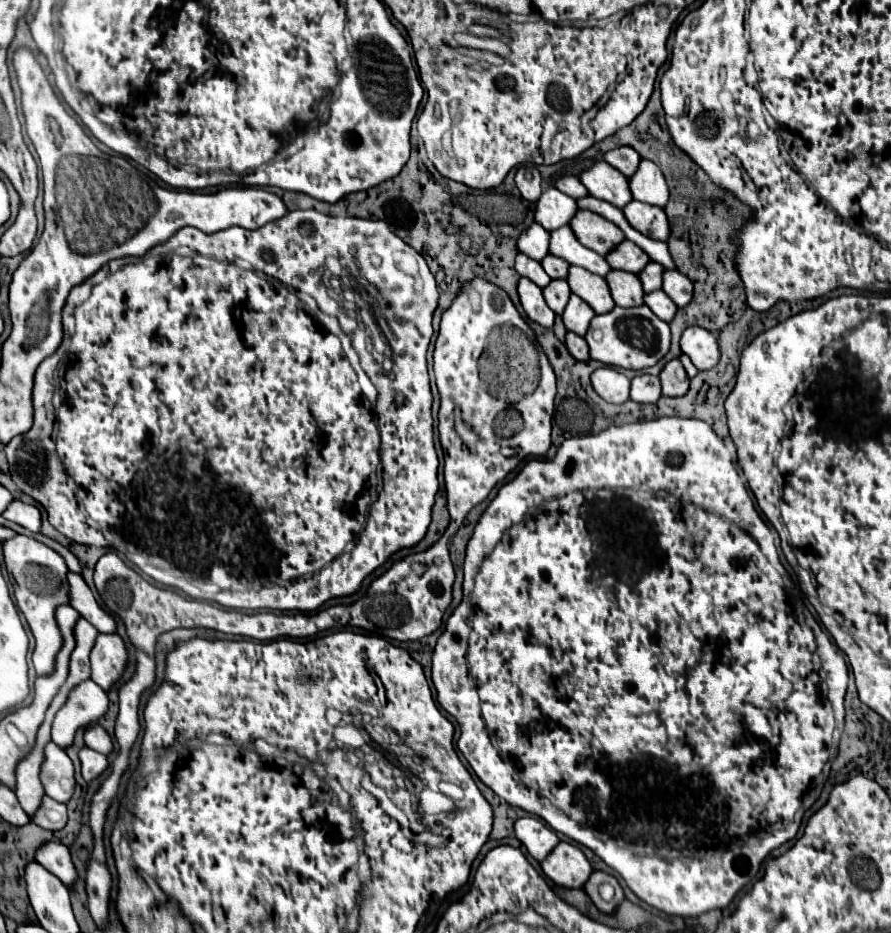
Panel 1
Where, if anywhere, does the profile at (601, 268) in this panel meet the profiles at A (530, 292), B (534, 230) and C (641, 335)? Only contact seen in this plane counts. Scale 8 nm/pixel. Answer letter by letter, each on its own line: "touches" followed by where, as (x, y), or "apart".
A: apart
B: touches (548, 242)
C: apart

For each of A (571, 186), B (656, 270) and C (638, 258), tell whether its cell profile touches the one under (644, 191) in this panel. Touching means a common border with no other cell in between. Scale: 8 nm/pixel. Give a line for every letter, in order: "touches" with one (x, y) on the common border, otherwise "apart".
A: apart
B: apart
C: apart

